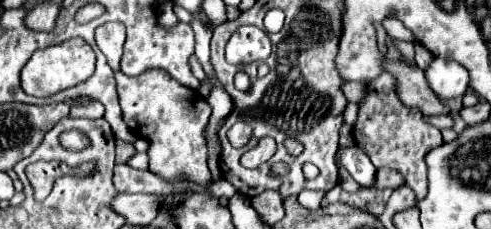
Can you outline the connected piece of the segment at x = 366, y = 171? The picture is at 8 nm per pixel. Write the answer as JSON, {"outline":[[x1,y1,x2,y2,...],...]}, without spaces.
{"outline":[[353,145,347,149,341,149,337,153,341,165,351,173,351,177,365,189,373,189,375,187,375,165,369,161,369,157,357,147]]}

